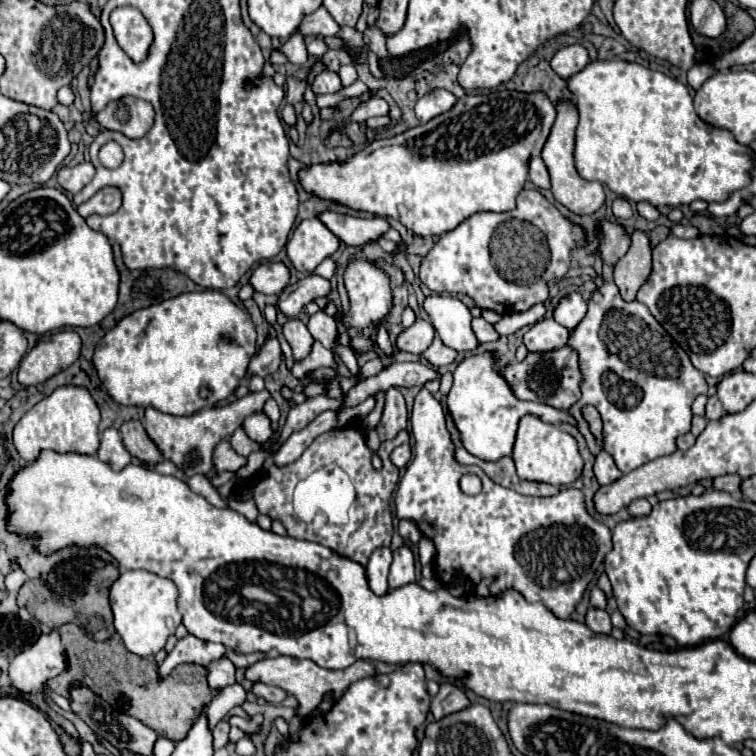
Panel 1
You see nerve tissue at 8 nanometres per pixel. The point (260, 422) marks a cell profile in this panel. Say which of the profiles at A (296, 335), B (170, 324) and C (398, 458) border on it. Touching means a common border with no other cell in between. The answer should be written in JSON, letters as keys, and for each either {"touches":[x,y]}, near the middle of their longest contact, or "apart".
{"A":"apart","B":"apart","C":"apart"}

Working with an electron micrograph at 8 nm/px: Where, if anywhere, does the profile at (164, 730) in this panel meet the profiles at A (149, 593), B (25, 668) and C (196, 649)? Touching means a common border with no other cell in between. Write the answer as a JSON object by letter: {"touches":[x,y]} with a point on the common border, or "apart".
{"A":{"touches":[136,654]},"B":{"touches":[65,656]},"C":{"touches":[175,667]}}

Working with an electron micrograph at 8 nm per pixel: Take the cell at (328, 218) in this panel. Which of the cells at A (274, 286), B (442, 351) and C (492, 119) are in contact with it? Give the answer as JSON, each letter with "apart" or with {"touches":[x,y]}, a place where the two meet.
{"A":"apart","B":"apart","C":{"touches":[379,215]}}

